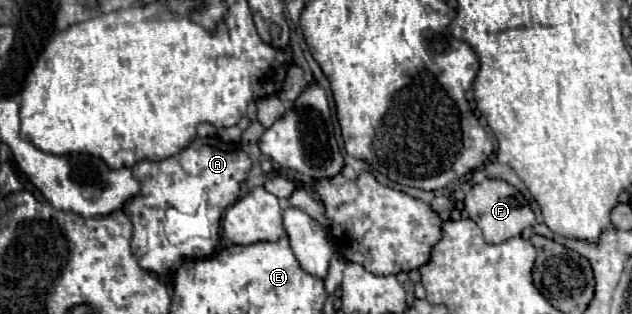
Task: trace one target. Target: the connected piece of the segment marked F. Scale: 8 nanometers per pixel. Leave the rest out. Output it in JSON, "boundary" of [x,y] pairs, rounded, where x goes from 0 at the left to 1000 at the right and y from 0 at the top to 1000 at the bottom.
{"boundary":[[[767,567],[758,586],[748,586],[736,618],[736,682],[755,707],[774,777],[793,777],[812,752],[821,752],[834,720],[847,713],[847,675],[840,669],[840,650],[824,637],[818,605],[799,573]]]}

